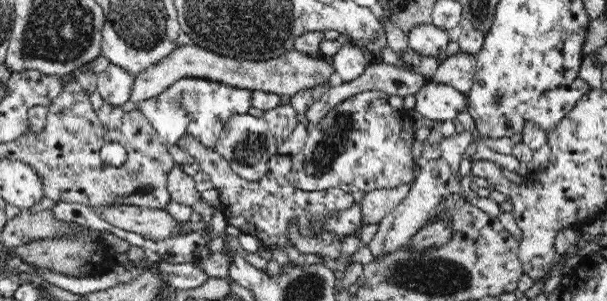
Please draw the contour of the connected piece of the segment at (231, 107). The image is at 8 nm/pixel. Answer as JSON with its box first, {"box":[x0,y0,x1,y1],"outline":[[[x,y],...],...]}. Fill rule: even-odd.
{"box":[137,77,251,150],"outline":[[[187,77],[175,80],[157,97],[138,102],[137,109],[143,112],[165,145],[175,145],[183,137],[193,137],[213,150],[228,119],[249,111],[251,92],[208,79]]]}

